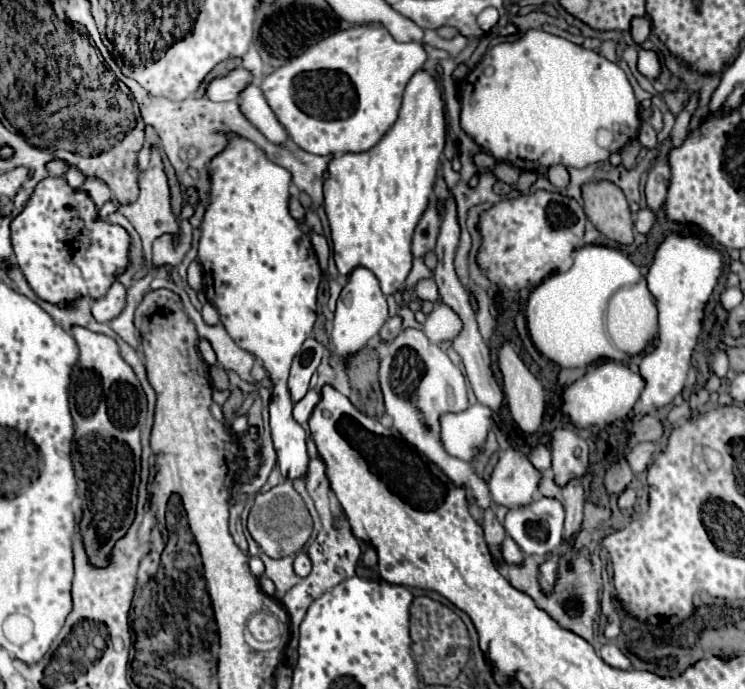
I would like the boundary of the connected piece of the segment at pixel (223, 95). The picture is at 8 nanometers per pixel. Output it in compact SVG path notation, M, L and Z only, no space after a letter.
M234 69L224 77L216 77L206 87L206 97L210 101L232 101L238 99L240 91L252 81L252 75L246 69Z

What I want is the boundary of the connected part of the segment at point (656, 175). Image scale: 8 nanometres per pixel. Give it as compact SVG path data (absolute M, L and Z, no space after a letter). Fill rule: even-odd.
M662 159L658 165L652 167L646 179L646 201L650 211L660 211L664 199L666 199L666 189L668 189L668 179L670 179L670 167L668 161Z

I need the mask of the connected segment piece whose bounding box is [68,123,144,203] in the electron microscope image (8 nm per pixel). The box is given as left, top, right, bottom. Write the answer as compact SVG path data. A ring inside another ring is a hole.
M136 123L136 127L126 133L126 137L114 145L112 149L96 155L94 159L84 161L68 161L70 165L76 165L82 169L88 177L104 179L114 193L118 193L118 201L126 203L126 187L136 187L138 169L136 169L136 157L144 143L144 123Z

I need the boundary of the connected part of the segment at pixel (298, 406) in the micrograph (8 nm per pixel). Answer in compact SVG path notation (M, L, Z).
M310 389L300 401L294 403L294 409L292 409L292 417L298 421L298 423L306 423L308 421L308 415L312 413L312 407L320 401L320 393L316 389Z

